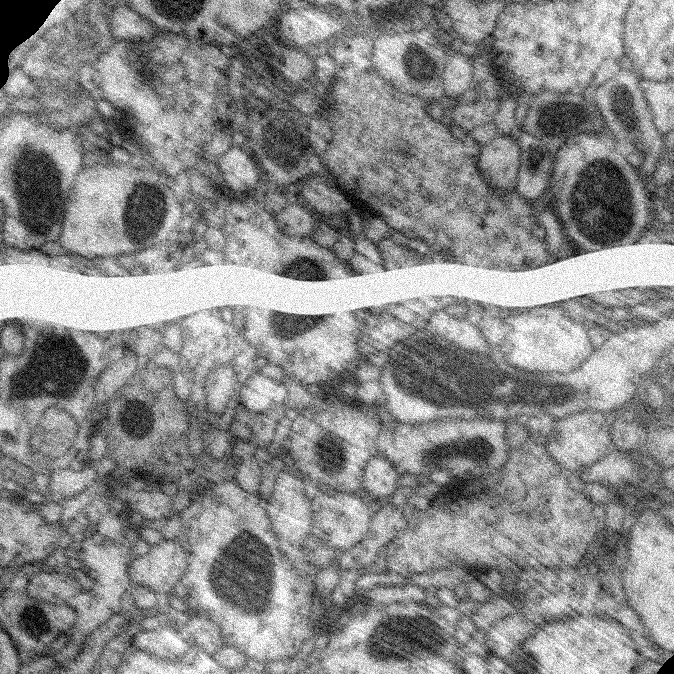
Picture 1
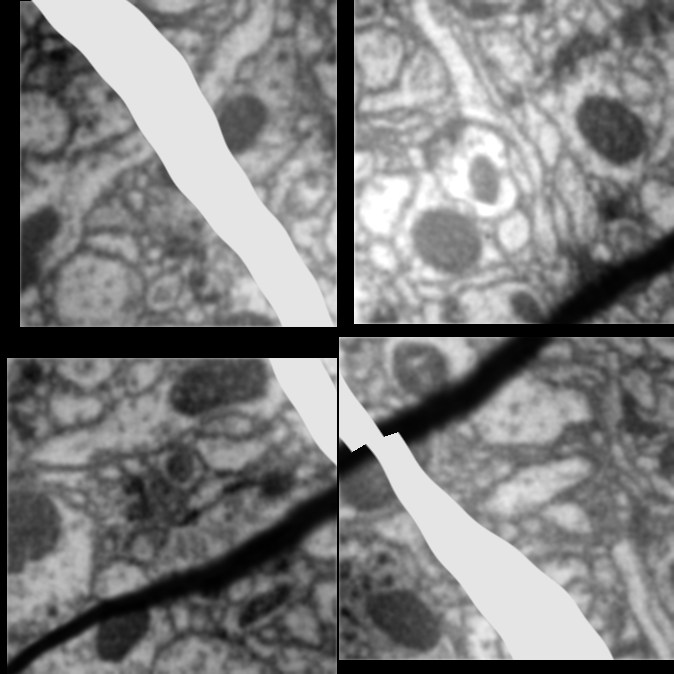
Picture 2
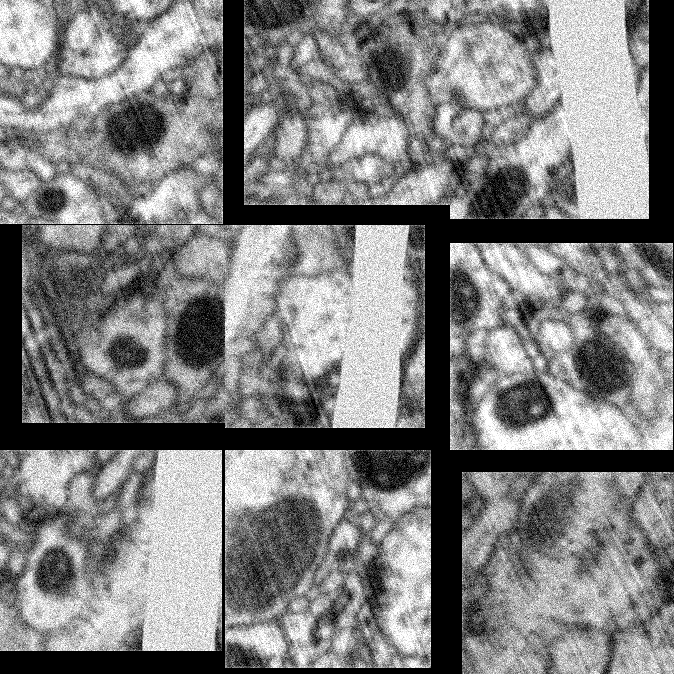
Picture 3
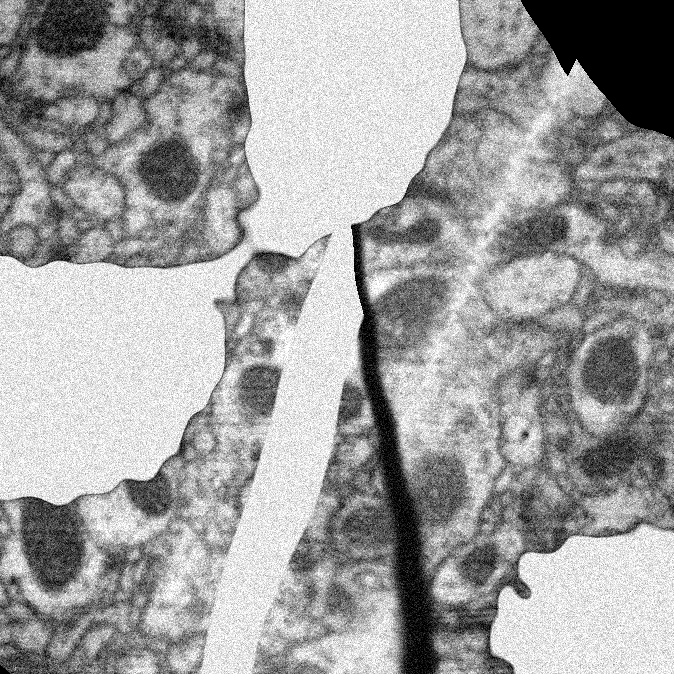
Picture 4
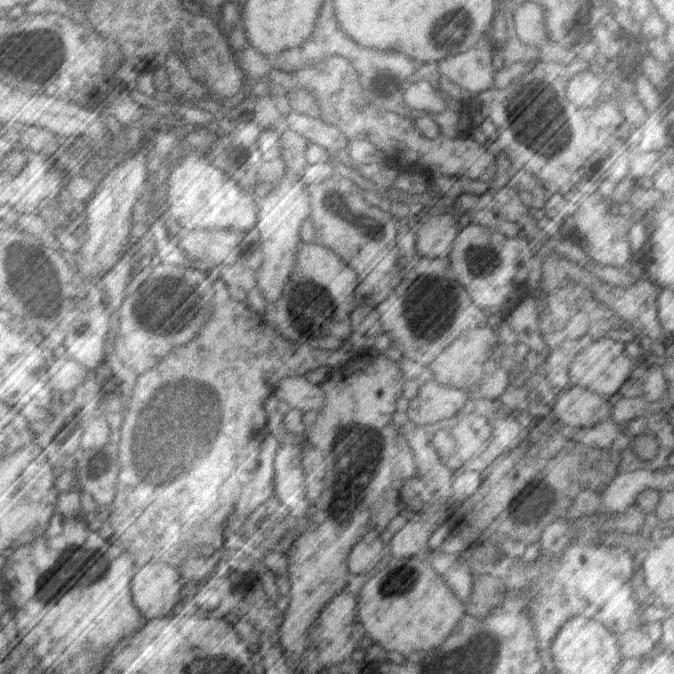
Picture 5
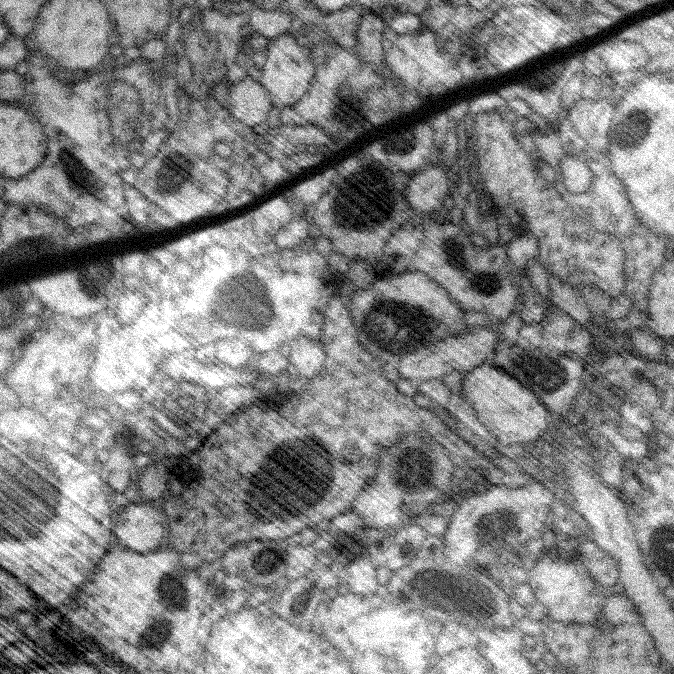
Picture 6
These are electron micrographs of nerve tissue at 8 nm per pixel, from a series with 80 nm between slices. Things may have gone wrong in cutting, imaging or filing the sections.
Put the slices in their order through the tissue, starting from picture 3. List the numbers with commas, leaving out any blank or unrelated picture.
3, 2, 5, 6, 4, 1

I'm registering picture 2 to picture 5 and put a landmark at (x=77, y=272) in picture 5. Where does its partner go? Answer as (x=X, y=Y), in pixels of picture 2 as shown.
(x=405, y=570)

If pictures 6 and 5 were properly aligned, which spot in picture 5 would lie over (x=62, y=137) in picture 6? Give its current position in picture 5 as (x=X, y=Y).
(x=584, y=603)

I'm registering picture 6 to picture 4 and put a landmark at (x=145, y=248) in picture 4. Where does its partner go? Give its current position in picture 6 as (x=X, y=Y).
(x=282, y=142)

